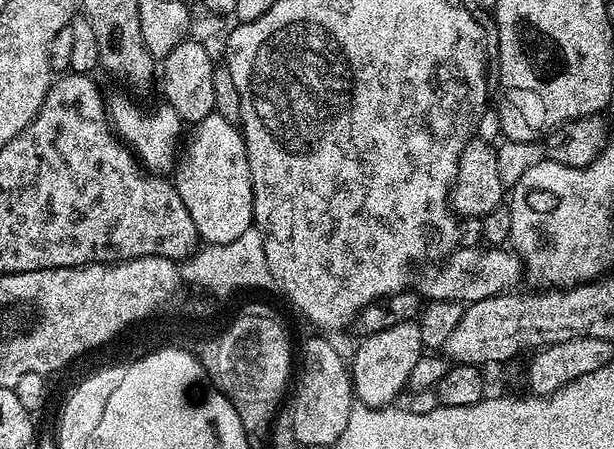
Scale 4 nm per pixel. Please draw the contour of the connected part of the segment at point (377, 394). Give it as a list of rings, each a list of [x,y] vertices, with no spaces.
[[[419,321],[391,324],[391,328],[364,335],[360,341],[356,343],[351,359],[351,377],[356,401],[370,408],[392,407],[396,403],[393,401],[402,397],[401,389],[404,391],[408,387],[411,368],[415,368],[425,350],[423,336],[419,336]]]

